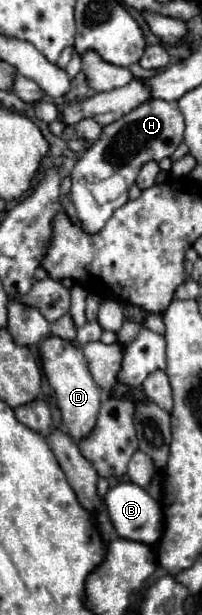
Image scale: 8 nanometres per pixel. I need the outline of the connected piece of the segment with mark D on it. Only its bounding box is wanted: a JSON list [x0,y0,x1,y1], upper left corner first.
[40,335,102,441]

